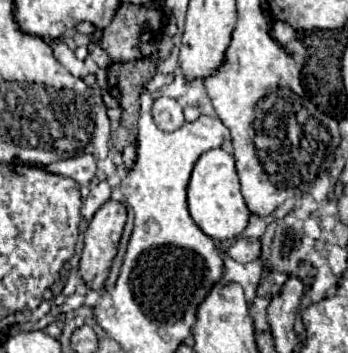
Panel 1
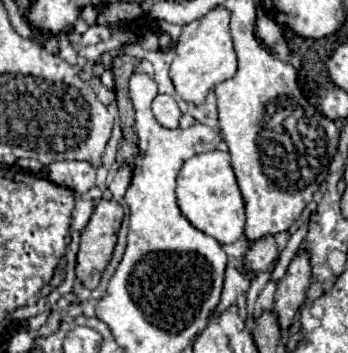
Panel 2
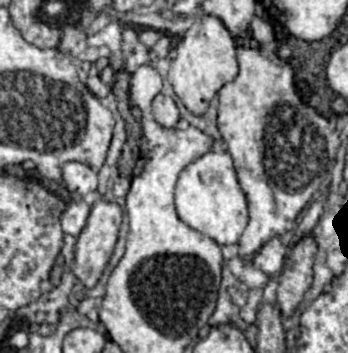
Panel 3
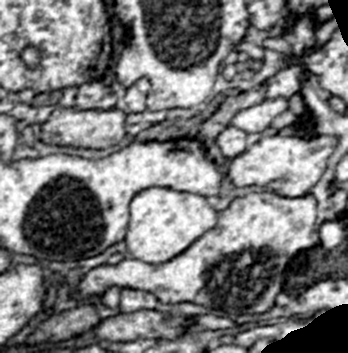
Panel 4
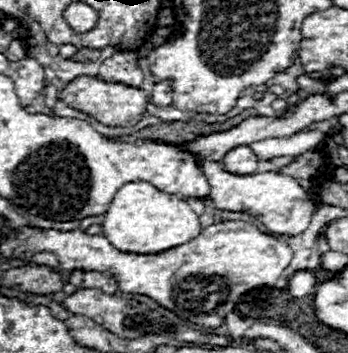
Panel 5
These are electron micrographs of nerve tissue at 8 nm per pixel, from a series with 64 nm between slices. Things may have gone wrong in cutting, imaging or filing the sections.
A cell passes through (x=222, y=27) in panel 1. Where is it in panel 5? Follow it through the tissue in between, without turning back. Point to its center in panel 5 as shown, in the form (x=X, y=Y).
(x=280, y=204)

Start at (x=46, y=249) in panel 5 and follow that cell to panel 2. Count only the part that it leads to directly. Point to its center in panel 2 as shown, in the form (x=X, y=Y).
(x=279, y=144)

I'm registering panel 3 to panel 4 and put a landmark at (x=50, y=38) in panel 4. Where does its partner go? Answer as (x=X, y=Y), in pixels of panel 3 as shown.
(x=0, y=240)

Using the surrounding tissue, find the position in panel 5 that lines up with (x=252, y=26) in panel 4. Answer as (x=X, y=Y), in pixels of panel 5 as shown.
(x=298, y=61)

